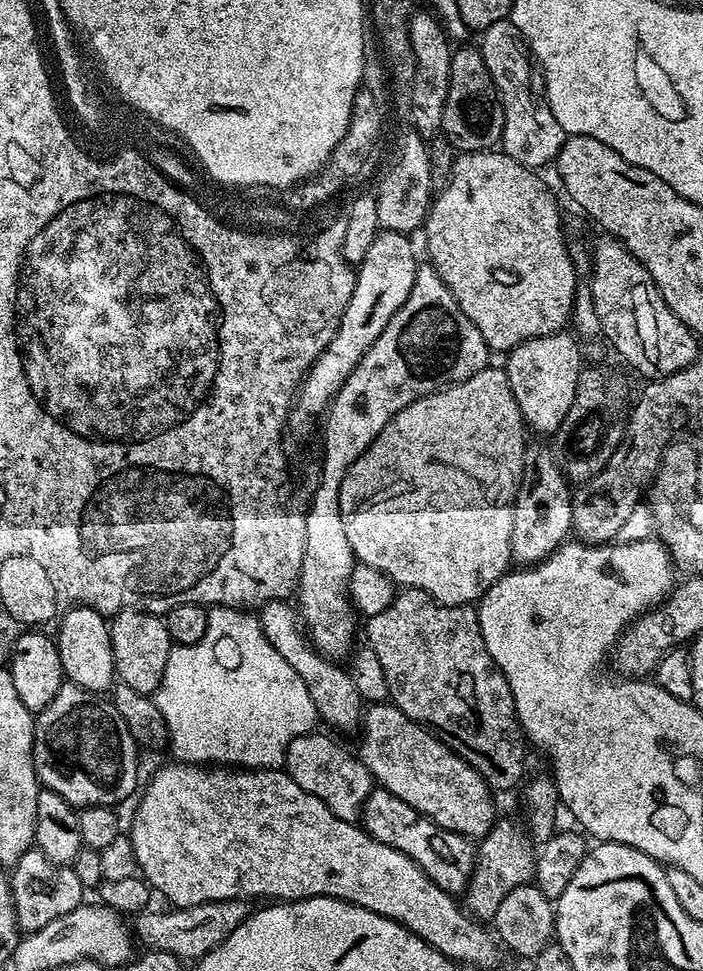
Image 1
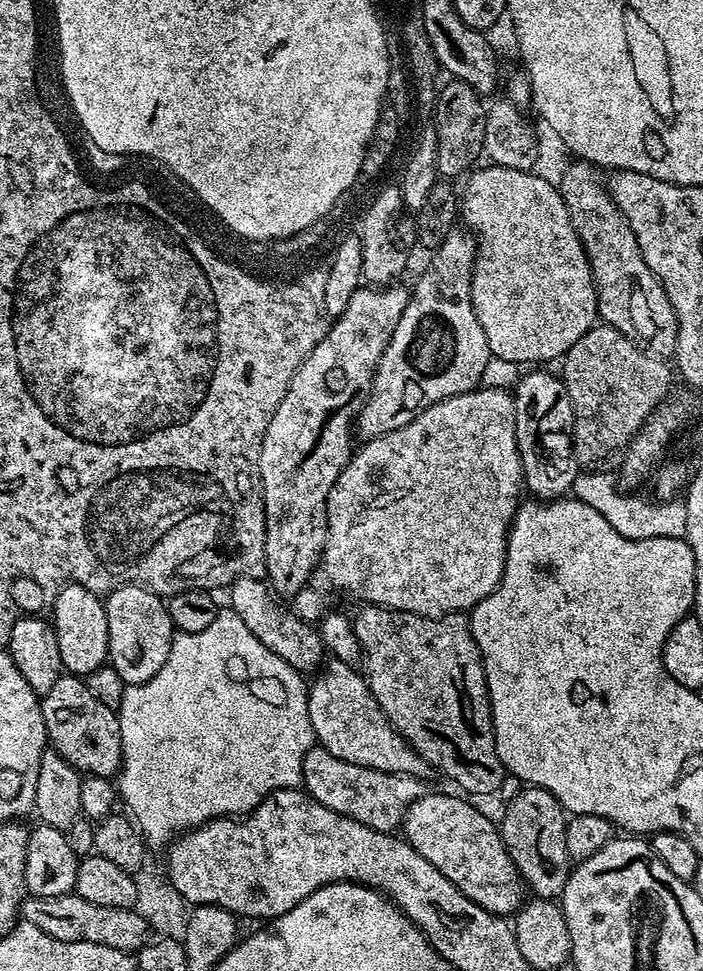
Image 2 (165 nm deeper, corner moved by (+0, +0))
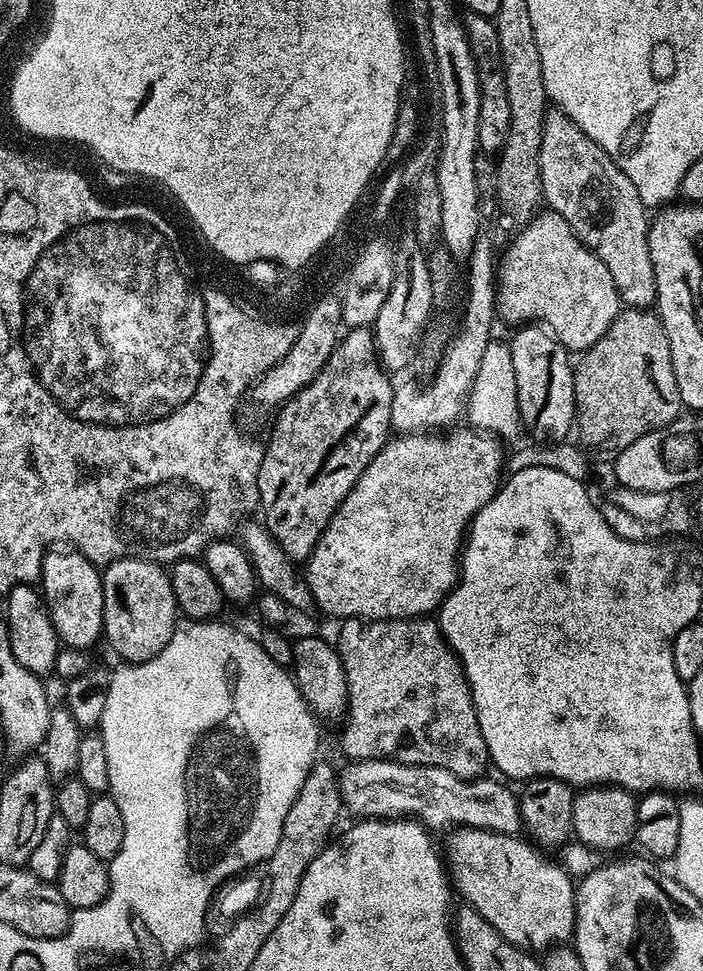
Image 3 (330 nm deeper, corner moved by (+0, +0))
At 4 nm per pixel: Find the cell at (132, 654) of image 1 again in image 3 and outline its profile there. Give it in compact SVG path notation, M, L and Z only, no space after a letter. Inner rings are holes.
M123 556L103 569L104 581L104 631L103 639L121 656L121 661L130 664L141 664L154 658L170 642L178 623L178 609L172 577L155 560L145 560L142 556Z

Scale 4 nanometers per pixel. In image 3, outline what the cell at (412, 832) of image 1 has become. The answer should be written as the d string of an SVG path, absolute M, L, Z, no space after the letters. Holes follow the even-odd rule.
M459 826L449 832L452 833L448 841L442 844L442 855L453 889L459 895L461 892L472 909L482 914L482 918L486 918L486 922L490 922L490 926L506 938L506 942L529 954L543 954L549 951L550 945L560 946L573 939L576 931L576 888L573 877L559 863L551 864L546 857L539 856L535 852L537 849L527 839L520 840L519 835L507 836L501 832Z

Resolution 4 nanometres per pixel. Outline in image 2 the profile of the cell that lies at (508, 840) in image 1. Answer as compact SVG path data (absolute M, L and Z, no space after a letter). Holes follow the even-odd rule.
M531 786L523 790L525 792L518 793L509 802L504 817L498 820L500 837L531 895L542 900L556 900L563 897L568 876L574 867L568 853L569 821L554 794L545 788Z

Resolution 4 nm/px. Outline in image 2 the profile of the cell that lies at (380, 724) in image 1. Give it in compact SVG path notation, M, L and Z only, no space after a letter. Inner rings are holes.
M335 658L325 659L322 667L315 673L316 681L307 685L308 713L310 714L310 726L316 735L316 744L321 748L330 750L334 758L342 758L351 764L366 766L374 770L382 770L399 776L427 777L430 766L419 754L410 747L403 734L390 723L386 714L378 706L378 702L368 689L368 681L353 665Z

